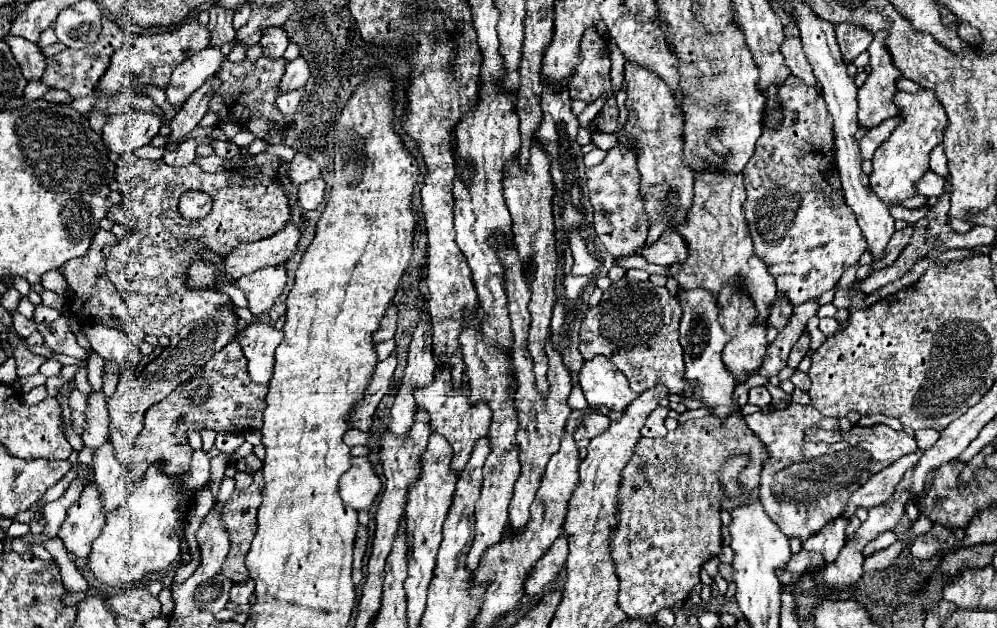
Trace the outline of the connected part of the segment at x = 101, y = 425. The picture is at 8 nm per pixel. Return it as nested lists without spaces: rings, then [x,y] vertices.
[[[92,390],[88,394],[88,404],[84,410],[86,424],[82,432],[84,446],[88,446],[92,452],[96,452],[106,440],[108,440],[108,410],[106,410],[106,394],[102,390]]]

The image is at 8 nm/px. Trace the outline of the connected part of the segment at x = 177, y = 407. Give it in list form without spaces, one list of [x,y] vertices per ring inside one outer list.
[[[230,342],[226,344],[220,352],[216,352],[198,372],[196,376],[192,376],[190,380],[186,380],[184,384],[180,384],[172,394],[168,394],[168,398],[160,400],[158,404],[154,404],[152,408],[146,410],[144,414],[144,430],[138,436],[138,450],[140,450],[140,466],[138,474],[134,474],[132,478],[140,478],[144,474],[144,470],[152,464],[158,464],[162,468],[164,474],[168,476],[176,476],[176,474],[186,474],[190,470],[190,444],[186,438],[188,430],[214,430],[214,432],[234,432],[234,434],[246,434],[250,430],[260,430],[262,428],[262,414],[266,408],[266,398],[268,394],[268,386],[260,386],[260,384],[252,384],[252,380],[248,380],[248,370],[246,370],[246,358],[242,352],[242,346],[238,342]]]

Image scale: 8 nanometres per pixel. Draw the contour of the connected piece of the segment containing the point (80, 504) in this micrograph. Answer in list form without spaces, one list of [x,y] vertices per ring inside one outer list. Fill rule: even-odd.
[[[88,484],[80,498],[68,508],[66,520],[58,530],[58,538],[62,538],[66,550],[76,558],[86,558],[92,550],[92,542],[100,536],[106,524],[104,512],[100,512],[100,494],[96,492],[96,484]]]

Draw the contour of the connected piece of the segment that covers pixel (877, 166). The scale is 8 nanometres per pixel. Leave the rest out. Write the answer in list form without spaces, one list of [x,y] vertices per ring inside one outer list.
[[[898,90],[896,96],[894,96],[894,104],[900,110],[898,112],[900,124],[878,146],[878,150],[876,150],[874,158],[872,158],[874,172],[870,176],[870,188],[888,206],[892,206],[892,204],[916,194],[914,184],[928,170],[928,156],[930,156],[932,148],[942,142],[942,134],[944,134],[944,128],[948,124],[944,106],[936,100],[934,92],[920,90],[918,94],[910,94],[910,92]]]

